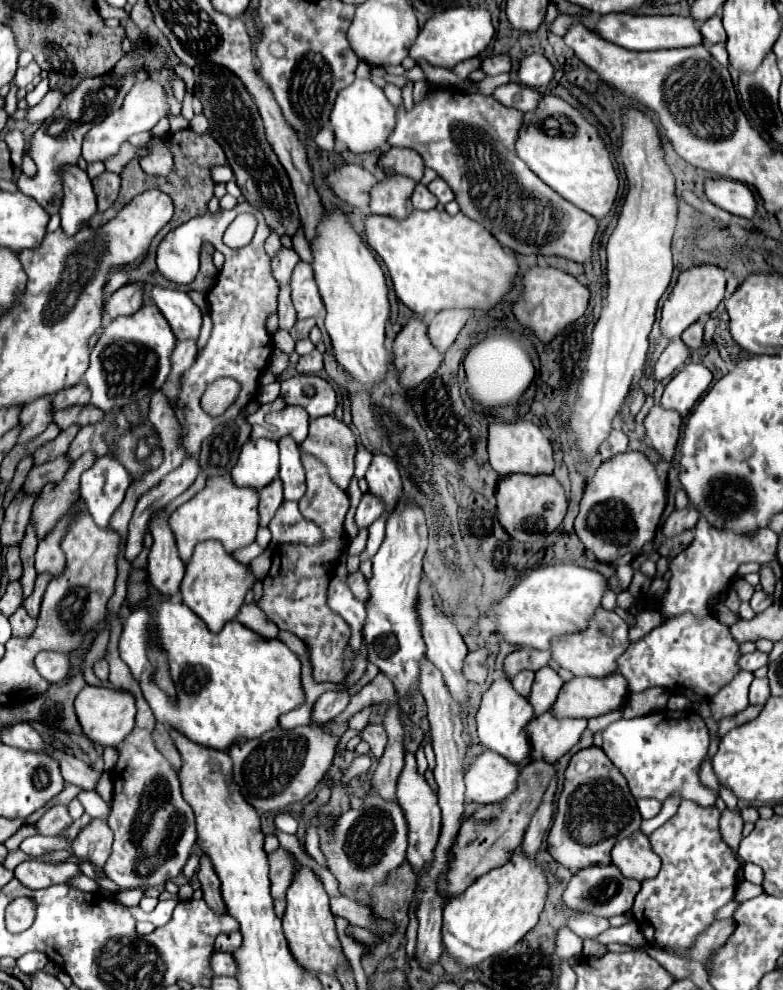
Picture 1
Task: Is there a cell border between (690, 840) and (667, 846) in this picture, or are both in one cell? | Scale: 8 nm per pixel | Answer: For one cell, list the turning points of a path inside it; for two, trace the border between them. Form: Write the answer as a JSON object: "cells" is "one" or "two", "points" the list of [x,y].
{"cells":"one","points":[[678,841]]}

